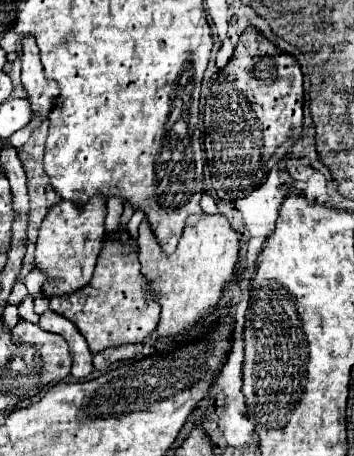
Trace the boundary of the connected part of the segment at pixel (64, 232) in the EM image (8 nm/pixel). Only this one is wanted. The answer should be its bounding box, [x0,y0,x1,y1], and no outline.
[36,196,106,298]

